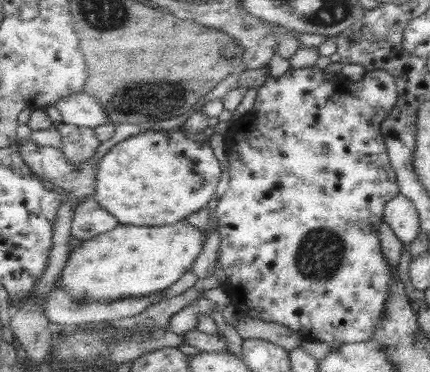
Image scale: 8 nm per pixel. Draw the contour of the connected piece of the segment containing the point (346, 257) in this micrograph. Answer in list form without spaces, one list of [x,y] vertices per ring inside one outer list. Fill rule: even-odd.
[[[291,67],[287,70],[281,77],[271,77],[267,76],[266,81],[257,89],[257,96],[255,103],[250,111],[247,113],[247,118],[243,124],[242,130],[234,137],[231,137],[231,145],[233,147],[227,147],[227,155],[229,155],[229,168],[231,168],[231,189],[223,195],[218,200],[218,205],[216,209],[216,215],[219,219],[220,233],[219,237],[221,239],[219,253],[219,263],[227,273],[227,280],[224,285],[224,289],[228,296],[230,297],[230,303],[234,306],[237,313],[241,315],[247,315],[253,317],[257,320],[262,320],[265,322],[273,322],[283,326],[288,326],[290,329],[301,332],[303,334],[303,339],[308,341],[323,341],[327,343],[332,349],[339,349],[346,343],[355,342],[366,342],[373,337],[375,337],[375,331],[380,329],[380,326],[384,323],[386,316],[388,315],[388,299],[390,292],[392,291],[392,286],[394,285],[394,267],[390,265],[390,262],[385,258],[383,253],[379,226],[384,220],[384,213],[387,207],[387,203],[391,201],[394,197],[401,194],[400,184],[397,181],[397,172],[393,168],[392,159],[389,158],[388,147],[385,145],[384,134],[381,131],[382,121],[389,116],[389,113],[393,111],[393,108],[397,105],[398,89],[396,84],[396,76],[391,75],[387,70],[373,70],[366,71],[364,77],[357,81],[352,82],[344,76],[341,76],[341,81],[337,81],[337,85],[333,81],[327,81],[323,77],[323,69],[317,67],[317,69],[295,69]]]

